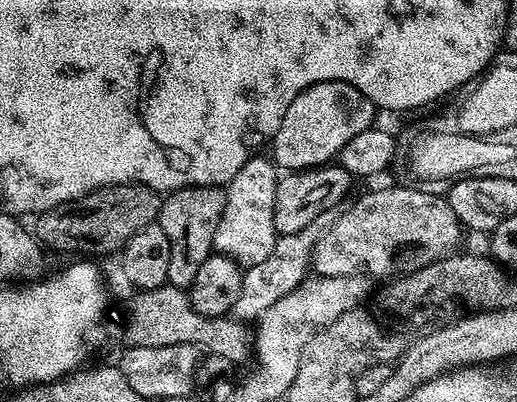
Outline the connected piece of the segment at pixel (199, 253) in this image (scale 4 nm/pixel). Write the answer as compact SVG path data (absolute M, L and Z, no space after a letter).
M187 186L171 191L161 201L158 219L162 232L170 239L170 272L167 285L187 288L202 260L214 253L214 232L218 232L218 220L222 220L222 208L226 208L226 190L223 186Z

